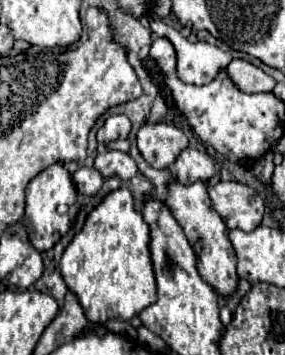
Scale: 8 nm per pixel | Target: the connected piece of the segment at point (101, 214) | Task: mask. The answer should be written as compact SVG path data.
M128 188L110 192L86 218L84 228L64 250L60 274L72 290L90 322L132 320L156 300L156 280L150 264L150 228L134 210Z

